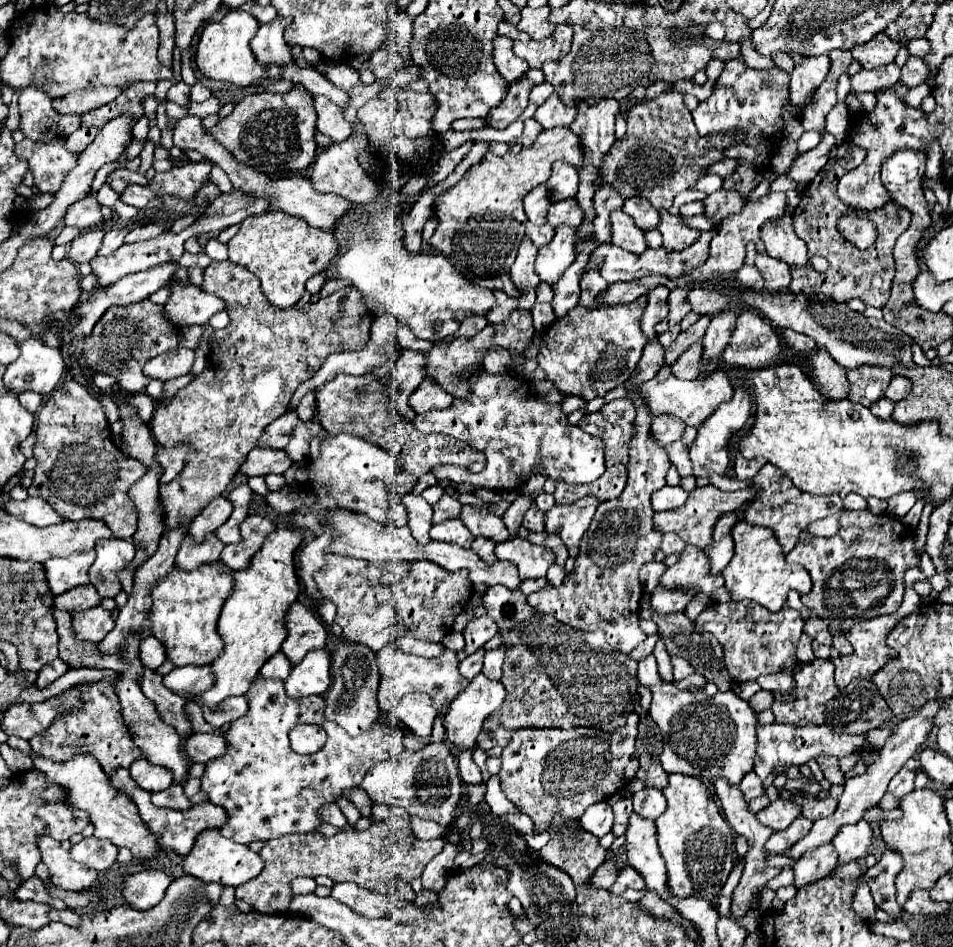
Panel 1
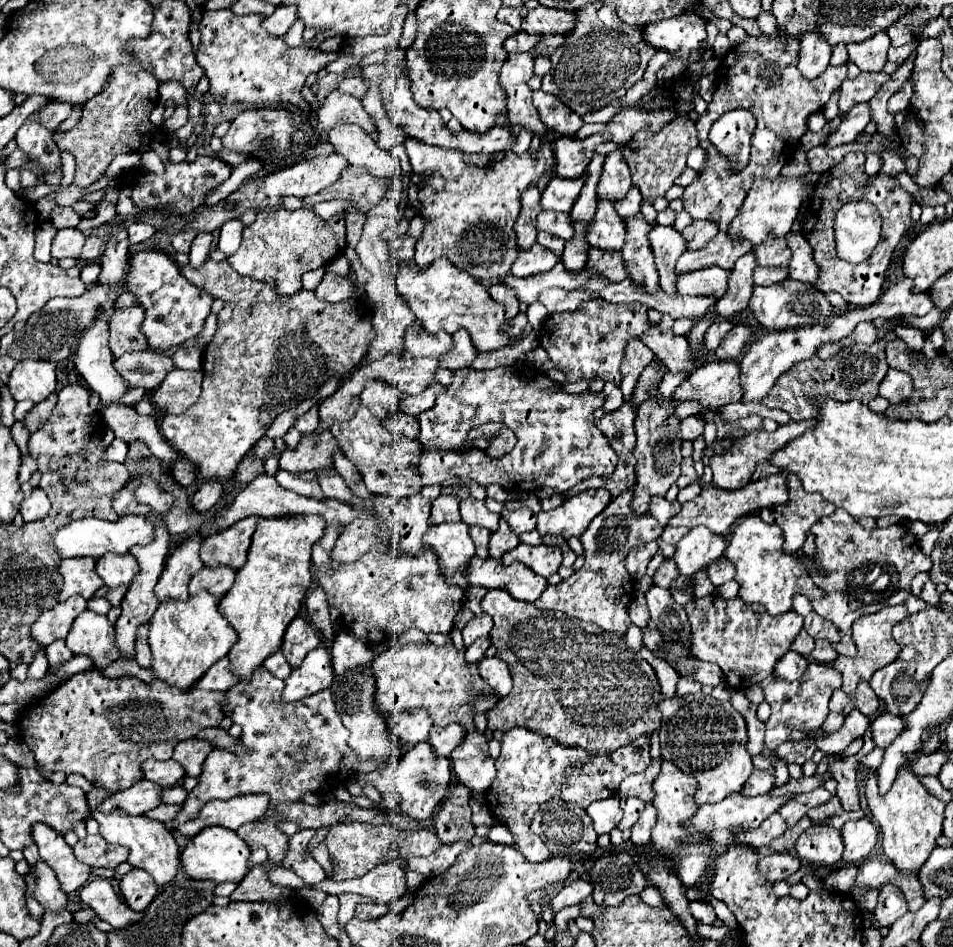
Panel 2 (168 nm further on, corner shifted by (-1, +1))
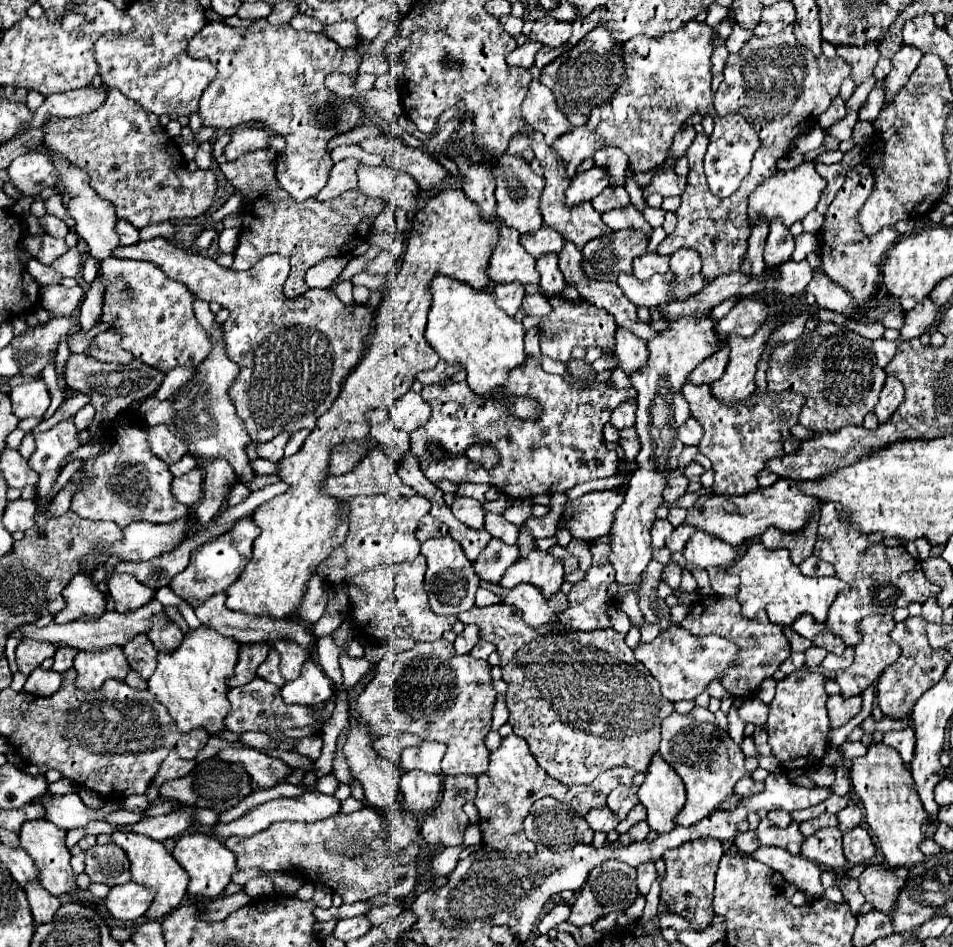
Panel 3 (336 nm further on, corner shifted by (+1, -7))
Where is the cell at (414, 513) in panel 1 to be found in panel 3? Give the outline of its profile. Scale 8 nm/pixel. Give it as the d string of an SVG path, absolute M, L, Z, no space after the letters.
M369 495L369 497L351 497L341 503L341 509L349 507L347 539L317 567L317 573L323 575L327 583L343 583L353 573L363 573L379 563L405 563L413 561L419 555L421 543L415 537L417 525L423 515L429 513L431 503L421 497L391 497L391 495Z

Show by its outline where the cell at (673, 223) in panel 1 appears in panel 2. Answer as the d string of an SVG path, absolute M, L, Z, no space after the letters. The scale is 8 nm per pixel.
M655 225L649 233L651 249L655 249L655 265L659 273L661 289L669 295L675 295L675 261L683 255L685 239L673 227Z

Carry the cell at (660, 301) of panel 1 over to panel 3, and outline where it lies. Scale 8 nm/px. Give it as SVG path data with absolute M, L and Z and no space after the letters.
M629 205L629 209L617 209L613 213L603 213L603 221L611 227L611 229L637 229L641 233L645 233L647 237L651 237L653 233L653 227L643 219L643 215L633 207Z

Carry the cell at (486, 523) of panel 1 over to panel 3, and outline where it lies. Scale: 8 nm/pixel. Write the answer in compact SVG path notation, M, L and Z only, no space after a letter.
M455 497L451 511L461 523L465 523L471 529L483 529L483 525L485 525L485 509L481 507L481 503L477 499Z

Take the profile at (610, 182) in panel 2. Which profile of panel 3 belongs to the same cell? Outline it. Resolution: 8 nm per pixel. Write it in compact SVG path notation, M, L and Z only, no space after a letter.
M601 149L593 155L595 165L605 169L609 175L609 187L623 187L625 179L627 179L627 157L625 153L621 153L621 149Z

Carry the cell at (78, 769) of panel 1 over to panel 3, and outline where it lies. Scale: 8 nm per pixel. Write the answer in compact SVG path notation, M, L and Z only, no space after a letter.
M113 833L111 839L117 847L125 849L125 853L131 861L131 881L155 889L155 899L153 899L151 907L147 909L145 917L161 919L163 915L171 913L181 903L185 889L187 889L189 877L187 877L185 869L175 861L175 857L165 849L165 845L161 841L149 839L149 837L139 835L139 833Z

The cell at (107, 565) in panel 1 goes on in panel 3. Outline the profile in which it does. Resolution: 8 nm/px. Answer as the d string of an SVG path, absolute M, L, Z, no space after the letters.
M121 573L113 575L109 579L109 593L115 603L115 611L127 613L133 611L145 603L149 603L155 595L155 591L143 583L139 583L133 575Z

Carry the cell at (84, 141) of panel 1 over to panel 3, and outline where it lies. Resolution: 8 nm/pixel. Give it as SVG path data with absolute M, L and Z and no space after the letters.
M31 258L27 265L29 274L41 285L48 286L57 284L61 280L61 276L52 267L43 265L37 259Z

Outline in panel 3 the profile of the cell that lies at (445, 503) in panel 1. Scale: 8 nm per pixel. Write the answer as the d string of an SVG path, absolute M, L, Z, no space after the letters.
M425 515L421 519L421 525L417 529L417 539L423 543L427 539L433 537L445 537L447 535L447 525L443 525L441 521L437 521L433 515Z

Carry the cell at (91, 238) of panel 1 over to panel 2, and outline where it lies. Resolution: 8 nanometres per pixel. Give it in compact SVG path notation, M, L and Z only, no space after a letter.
M63 229L57 231L51 247L51 257L63 259L63 257L77 257L81 253L81 247L85 243L85 235L79 229Z

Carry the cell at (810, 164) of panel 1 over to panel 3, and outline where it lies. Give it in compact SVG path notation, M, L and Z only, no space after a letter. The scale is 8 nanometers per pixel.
M879 81L877 87L869 93L863 107L859 109L859 121L873 123L877 119L877 115L881 113L881 109L883 109L883 99L885 99L885 93L881 93L881 81Z

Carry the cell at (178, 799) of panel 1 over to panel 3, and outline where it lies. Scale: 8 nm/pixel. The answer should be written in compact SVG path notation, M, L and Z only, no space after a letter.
M69 793L69 795L55 795L53 801L45 803L45 811L47 811L45 819L69 831L69 829L87 827L89 821L105 821L111 813L117 813L119 809L123 807L115 801L105 801L103 807L93 809L87 807L77 793Z

